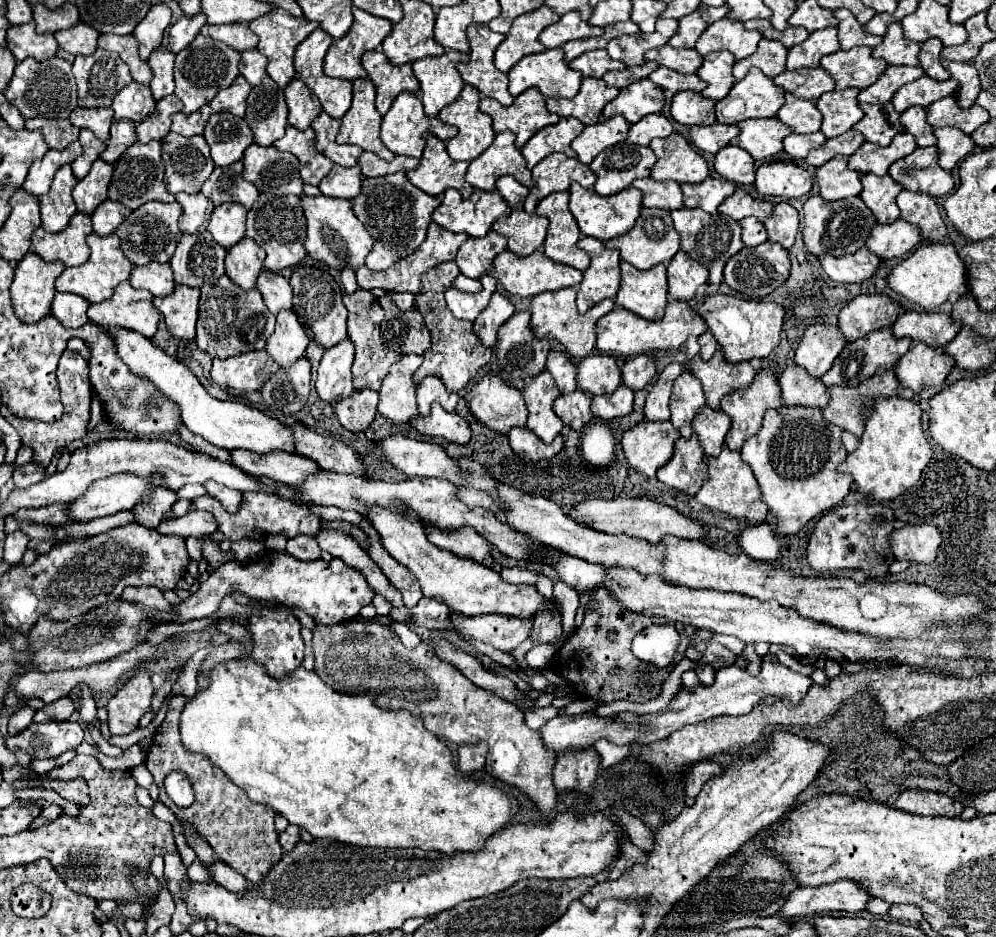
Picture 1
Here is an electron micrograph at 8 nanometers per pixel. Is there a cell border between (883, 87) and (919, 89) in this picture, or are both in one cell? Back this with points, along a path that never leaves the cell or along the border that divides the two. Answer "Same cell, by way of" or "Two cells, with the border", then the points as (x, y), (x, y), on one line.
Two cells, with the border (891, 101), (894, 94), (902, 86), (914, 82), (914, 80), (918, 80), (918, 78), (922, 78), (925, 75)

